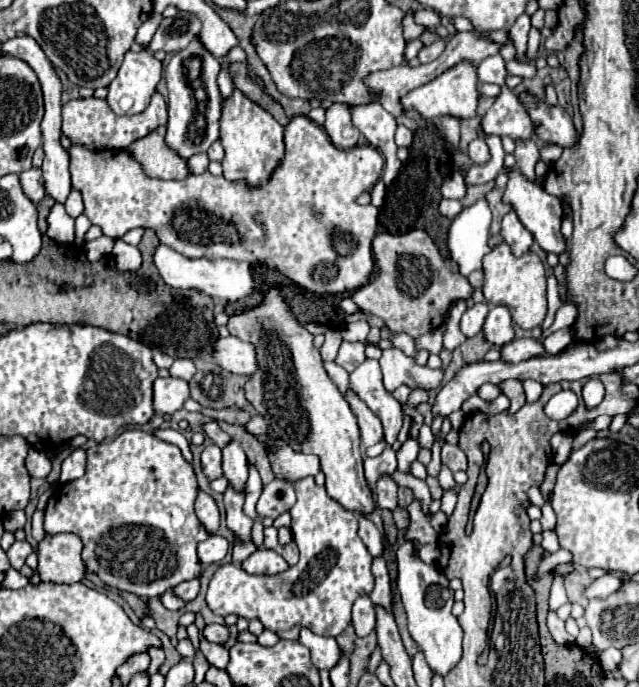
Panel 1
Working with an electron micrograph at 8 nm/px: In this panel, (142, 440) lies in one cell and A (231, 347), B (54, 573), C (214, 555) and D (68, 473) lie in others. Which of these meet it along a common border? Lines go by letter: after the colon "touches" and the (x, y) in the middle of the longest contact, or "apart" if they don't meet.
A: apart
B: touches (81, 542)
C: touches (197, 551)
D: touches (83, 475)

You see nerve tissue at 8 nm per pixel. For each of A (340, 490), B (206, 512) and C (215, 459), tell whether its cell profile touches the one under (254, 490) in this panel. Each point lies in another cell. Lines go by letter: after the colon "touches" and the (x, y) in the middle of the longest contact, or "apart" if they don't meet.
A: apart
B: apart
C: apart

